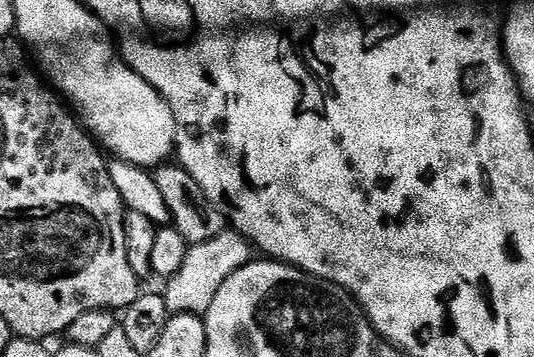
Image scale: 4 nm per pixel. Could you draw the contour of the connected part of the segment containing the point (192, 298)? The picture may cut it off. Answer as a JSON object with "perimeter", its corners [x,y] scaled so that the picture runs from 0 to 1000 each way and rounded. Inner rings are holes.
{"perimeter":[[[436,644],[419,647],[380,683],[354,686],[348,697],[345,739],[337,745],[330,770],[309,787],[311,866],[320,880],[335,874],[384,880],[397,835],[404,835],[412,801],[419,801],[419,790],[427,790],[427,779],[434,779],[434,768],[442,768],[442,756],[470,737],[468,706],[472,709],[468,675]]]}

